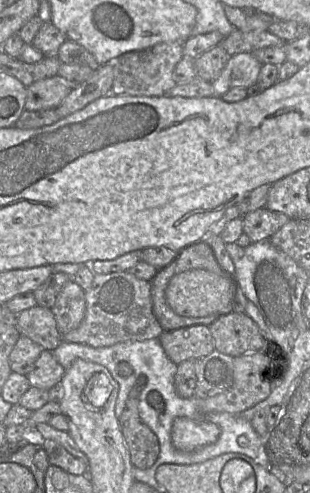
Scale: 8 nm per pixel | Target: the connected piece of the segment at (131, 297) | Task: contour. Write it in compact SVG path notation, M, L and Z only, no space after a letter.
M129 271L95 274L91 287L85 291L86 310L80 325L62 335L65 342L92 347L109 347L123 342L139 342L159 338L163 329L153 313L151 282L139 279Z

